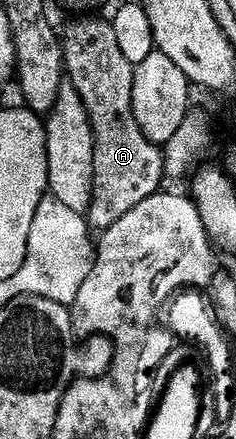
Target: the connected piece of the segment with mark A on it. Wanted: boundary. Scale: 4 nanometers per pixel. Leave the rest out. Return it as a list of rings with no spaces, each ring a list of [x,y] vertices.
[[[82,16],[79,22],[74,22],[67,28],[61,39],[64,70],[69,83],[77,91],[94,129],[94,195],[90,201],[88,221],[95,231],[104,232],[119,222],[136,204],[148,200],[163,189],[162,182],[166,178],[165,156],[163,147],[150,142],[148,136],[140,128],[134,115],[134,72],[136,66],[129,62],[121,52],[116,32],[109,21],[102,16]]]

